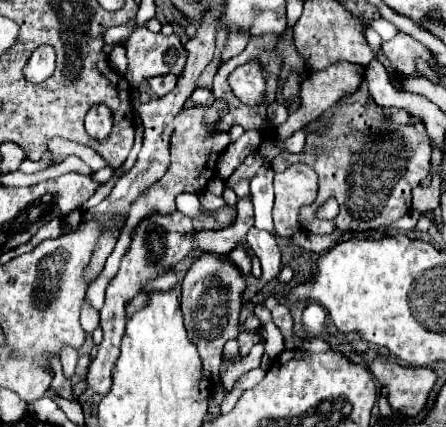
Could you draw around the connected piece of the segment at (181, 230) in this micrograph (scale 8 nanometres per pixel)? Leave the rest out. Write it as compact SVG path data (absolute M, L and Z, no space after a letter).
M251 196L247 198L237 198L237 220L235 226L219 230L219 232L195 232L195 226L191 222L191 218L187 218L181 212L173 212L173 216L151 216L147 220L143 220L143 224L139 224L139 228L135 230L131 248L127 252L127 256L121 260L121 268L115 276L115 280L107 286L107 298L105 304L101 308L101 328L103 328L103 342L97 346L97 354L89 366L89 374L87 374L87 386L105 396L111 390L111 368L115 364L115 360L119 358L119 346L121 346L121 338L125 332L125 304L141 292L143 284L163 276L165 270L169 270L171 266L175 266L179 260L183 260L189 252L231 252L237 246L243 246L247 256L253 260L253 252L247 244L247 232L253 226L253 202Z

